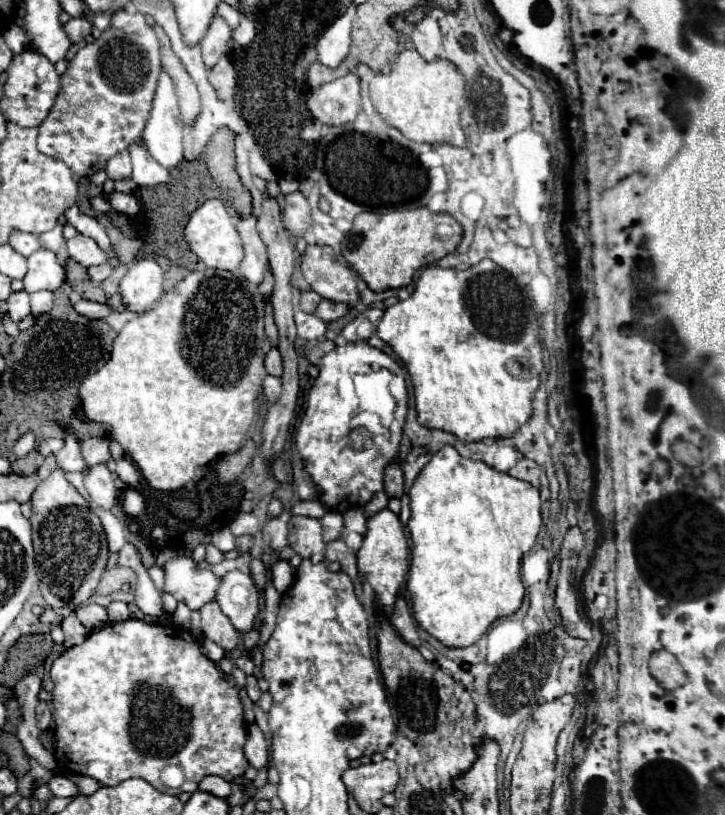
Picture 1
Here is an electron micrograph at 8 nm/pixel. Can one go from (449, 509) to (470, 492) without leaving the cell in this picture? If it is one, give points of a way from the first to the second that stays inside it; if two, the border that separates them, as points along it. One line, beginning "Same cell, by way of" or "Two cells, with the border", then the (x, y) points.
Same cell, by way of (451, 509)

